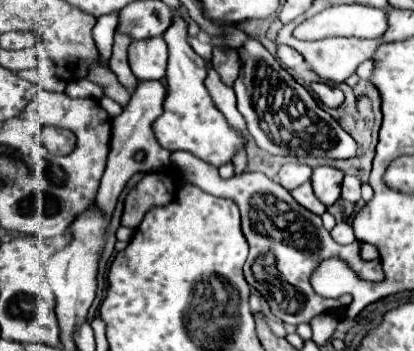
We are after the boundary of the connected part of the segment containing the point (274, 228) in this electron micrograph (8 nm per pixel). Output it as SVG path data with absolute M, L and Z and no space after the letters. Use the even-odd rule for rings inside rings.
M178 150L172 152L172 162L178 166L178 170L184 174L184 178L190 184L196 184L198 188L218 194L224 198L232 198L242 214L242 232L250 244L250 256L244 264L244 276L246 282L256 288L270 304L270 310L276 318L280 318L286 324L302 324L310 322L314 316L348 306L350 296L340 298L322 298L310 288L310 272L316 268L322 258L328 256L342 256L356 274L364 280L382 280L382 264L380 260L367 262L360 256L360 240L354 240L352 244L338 244L330 236L330 232L322 226L322 220L302 208L288 190L284 190L278 182L270 180L262 172L242 172L238 176L232 176L228 180L218 176L218 170L212 164L206 164L204 160L196 158L190 152ZM274 254L274 256L264 256Z

